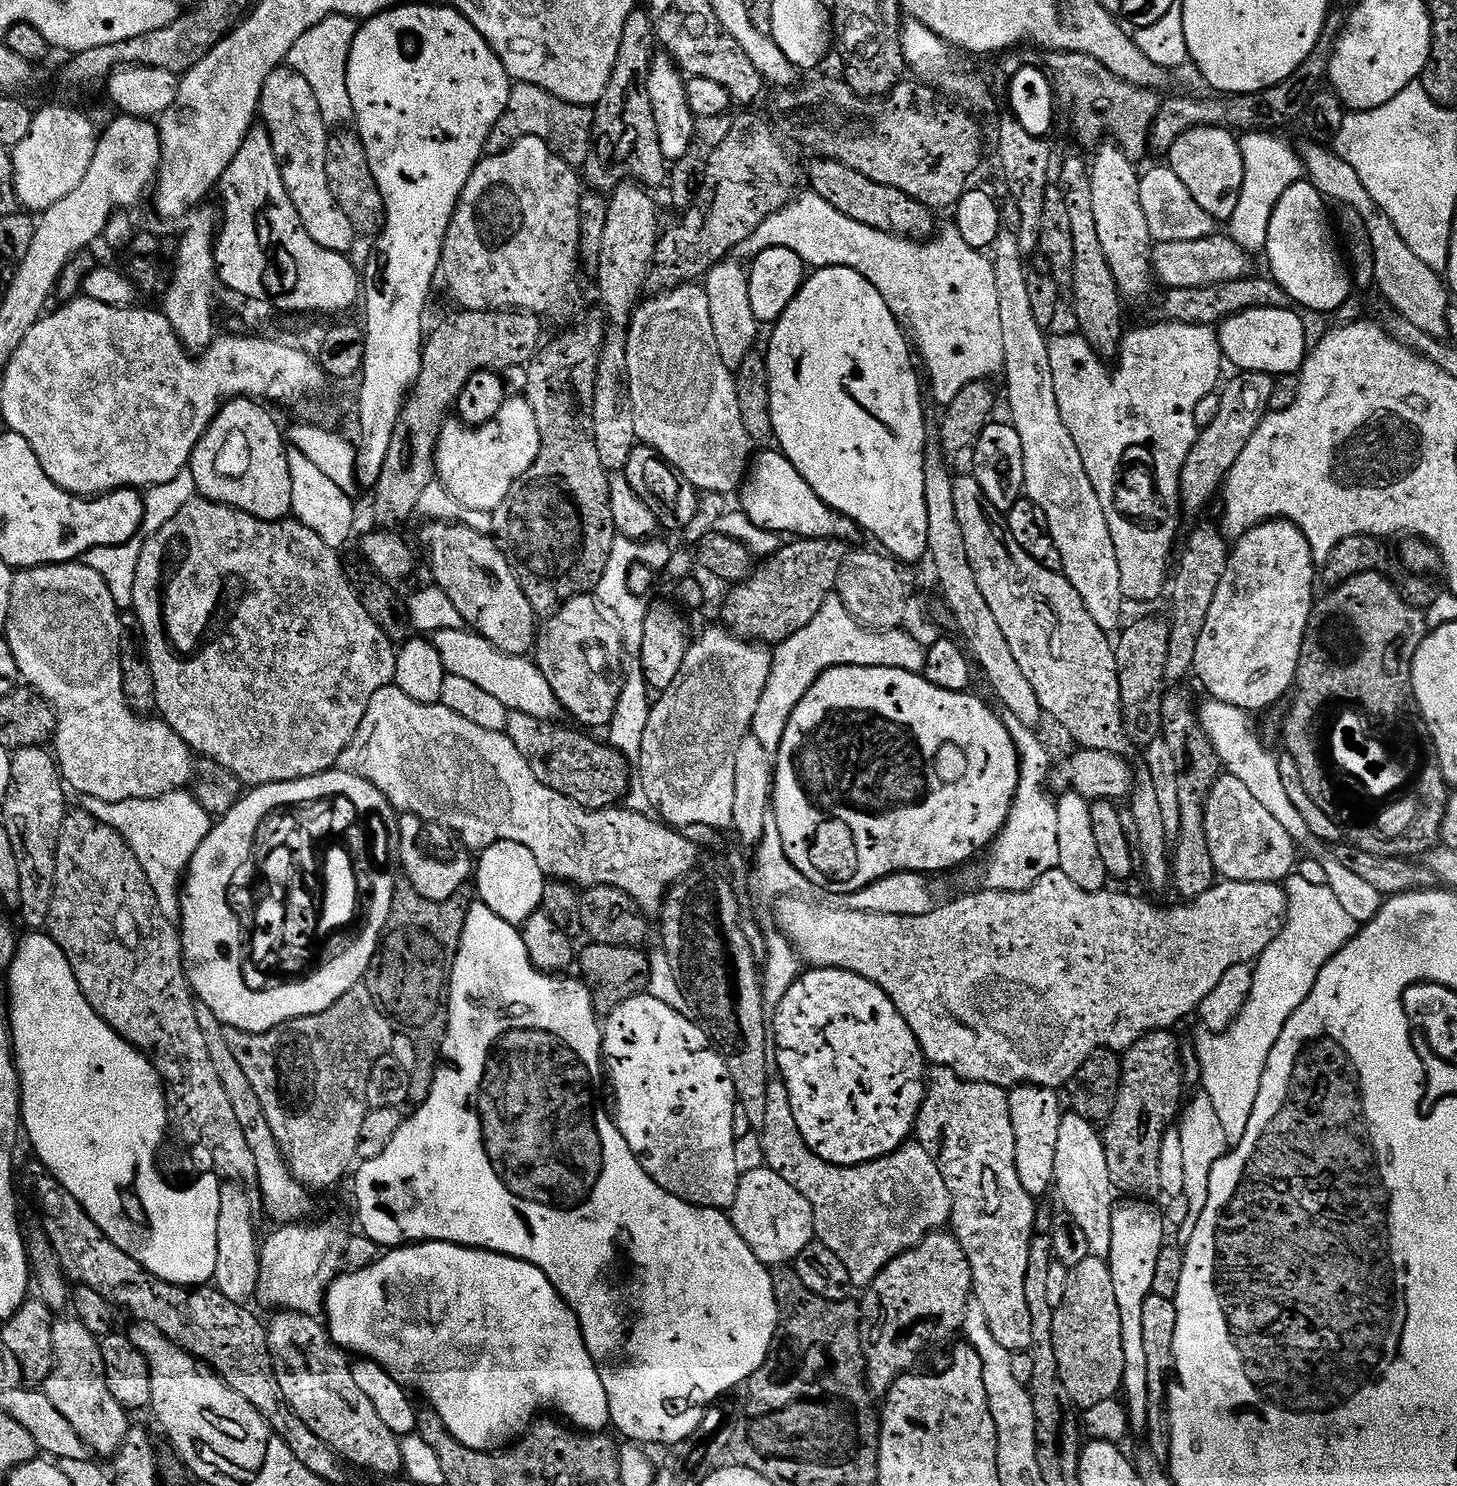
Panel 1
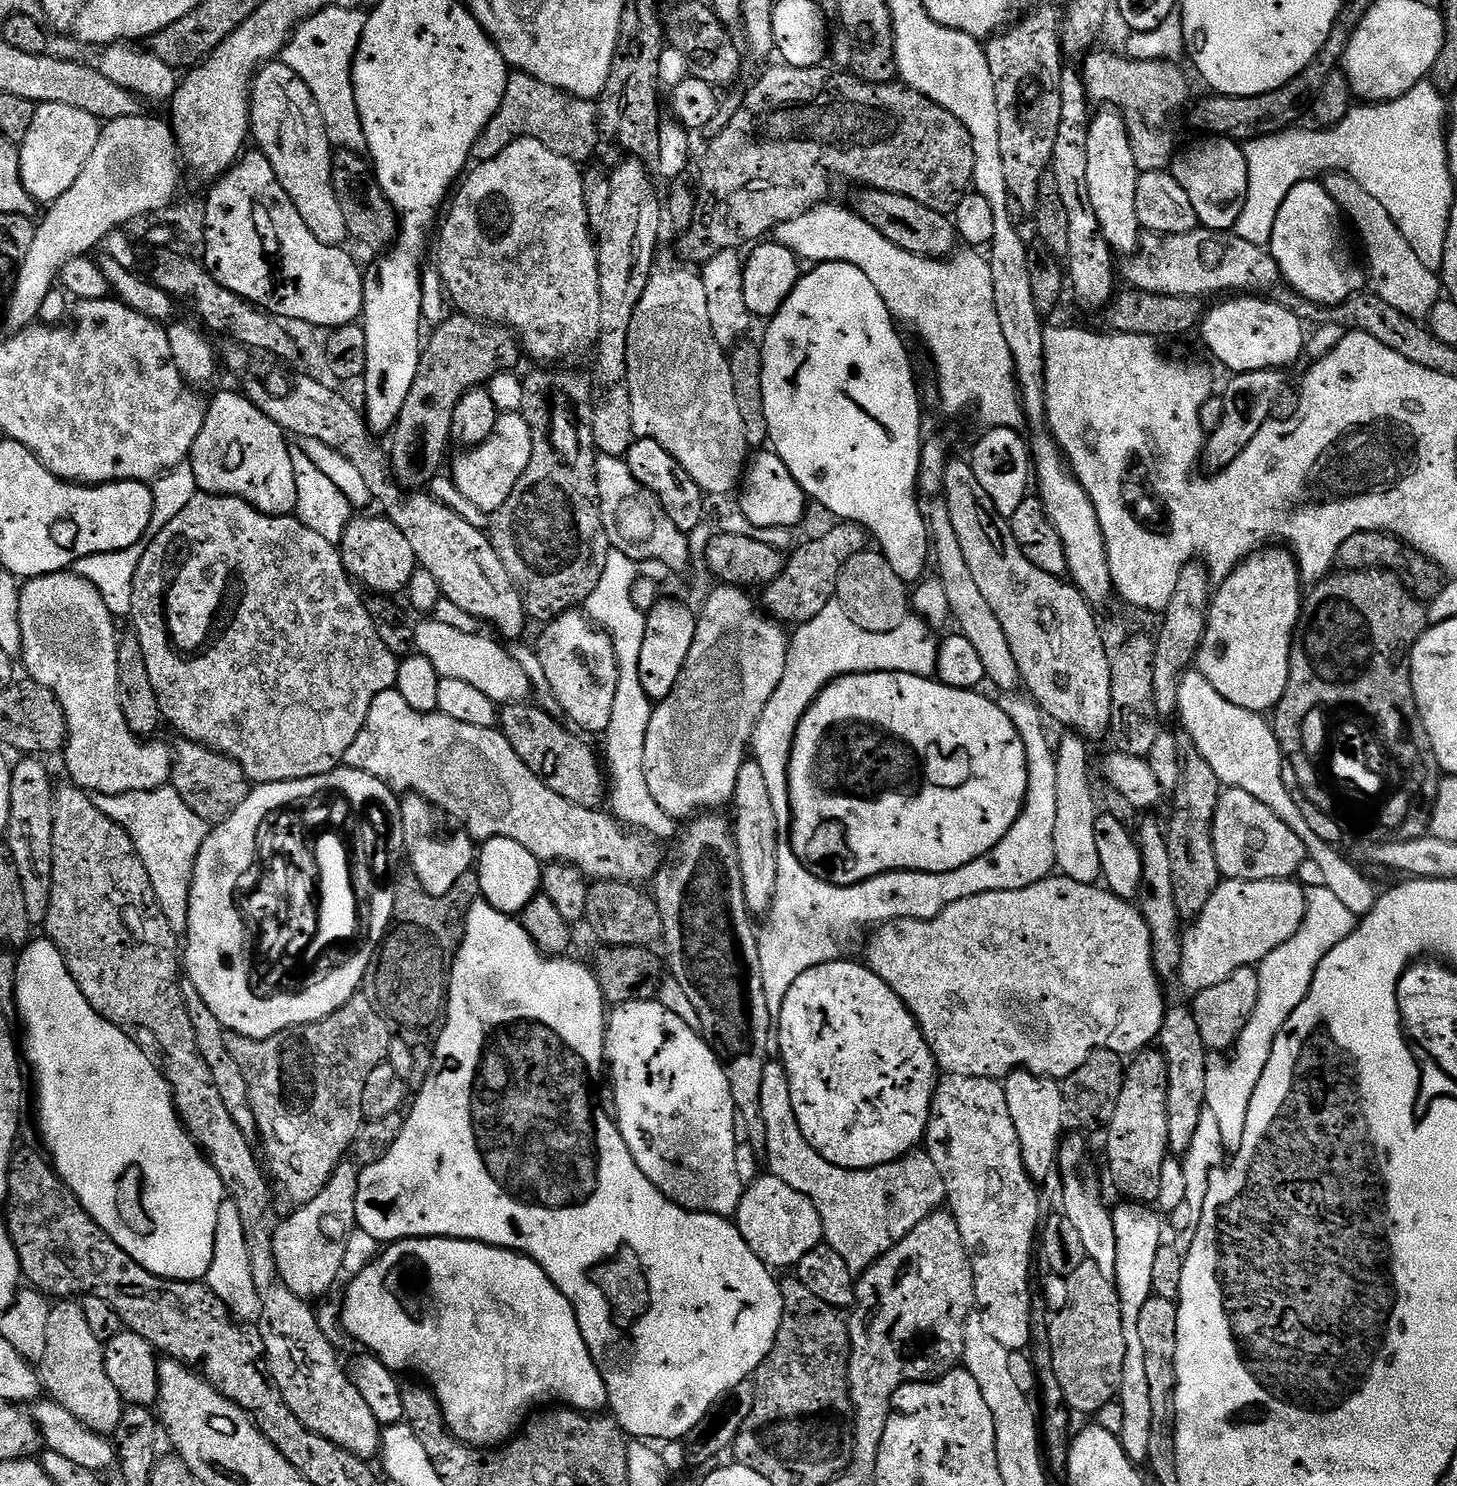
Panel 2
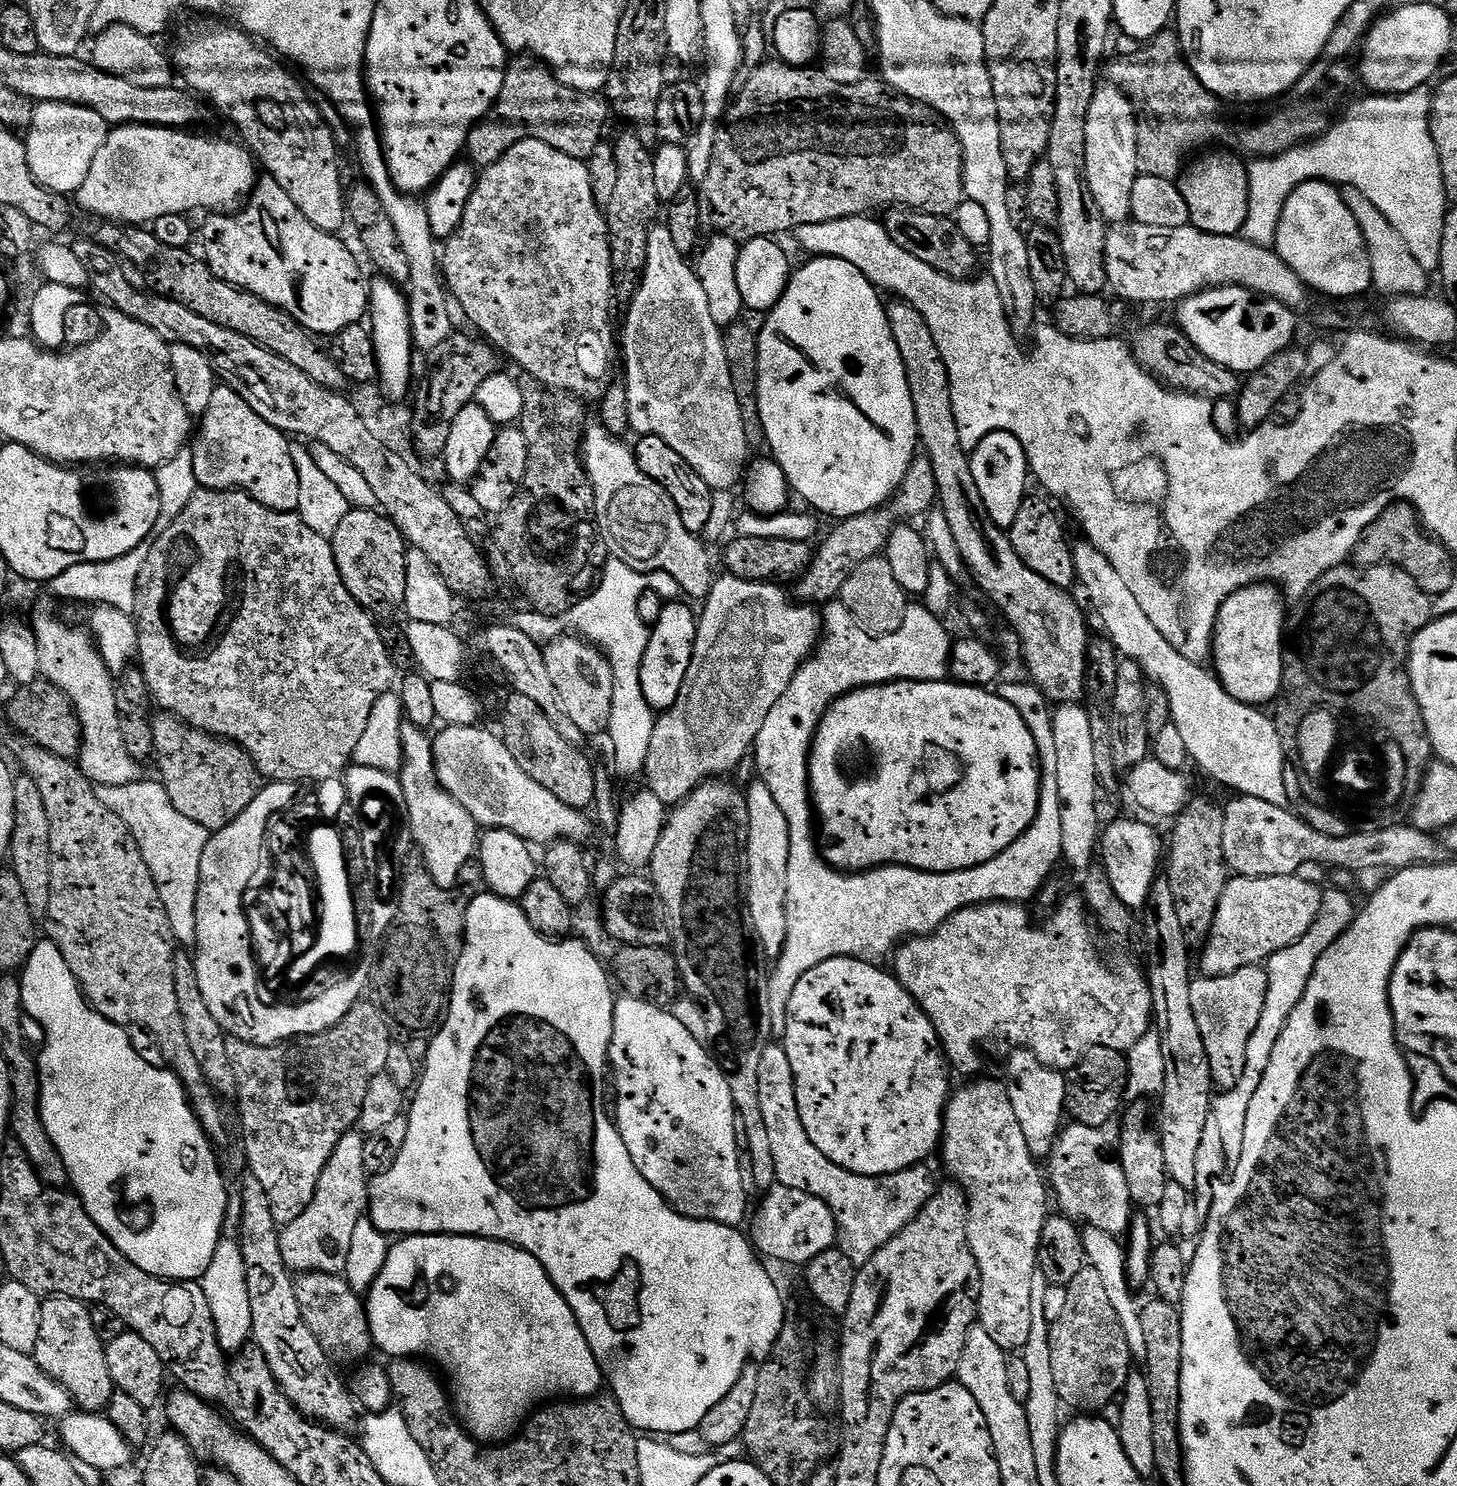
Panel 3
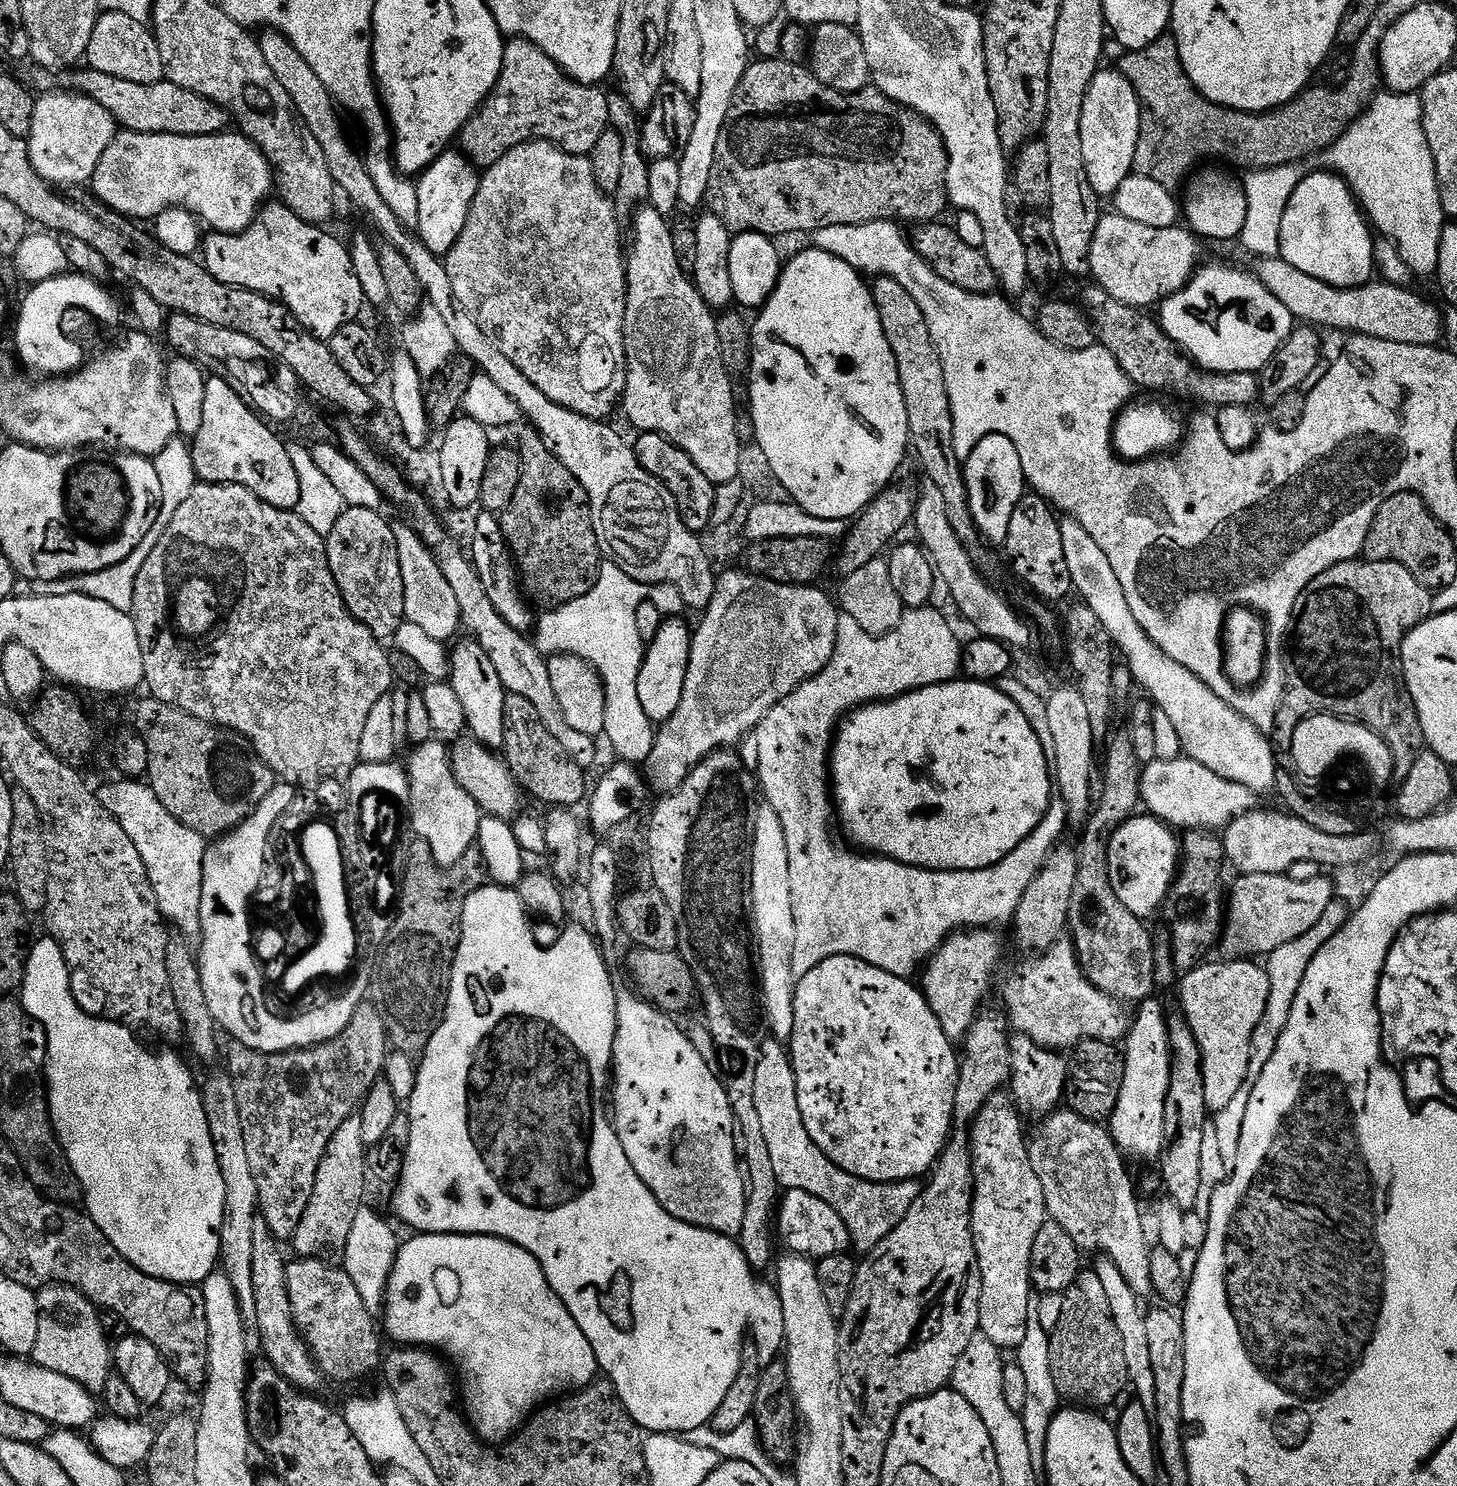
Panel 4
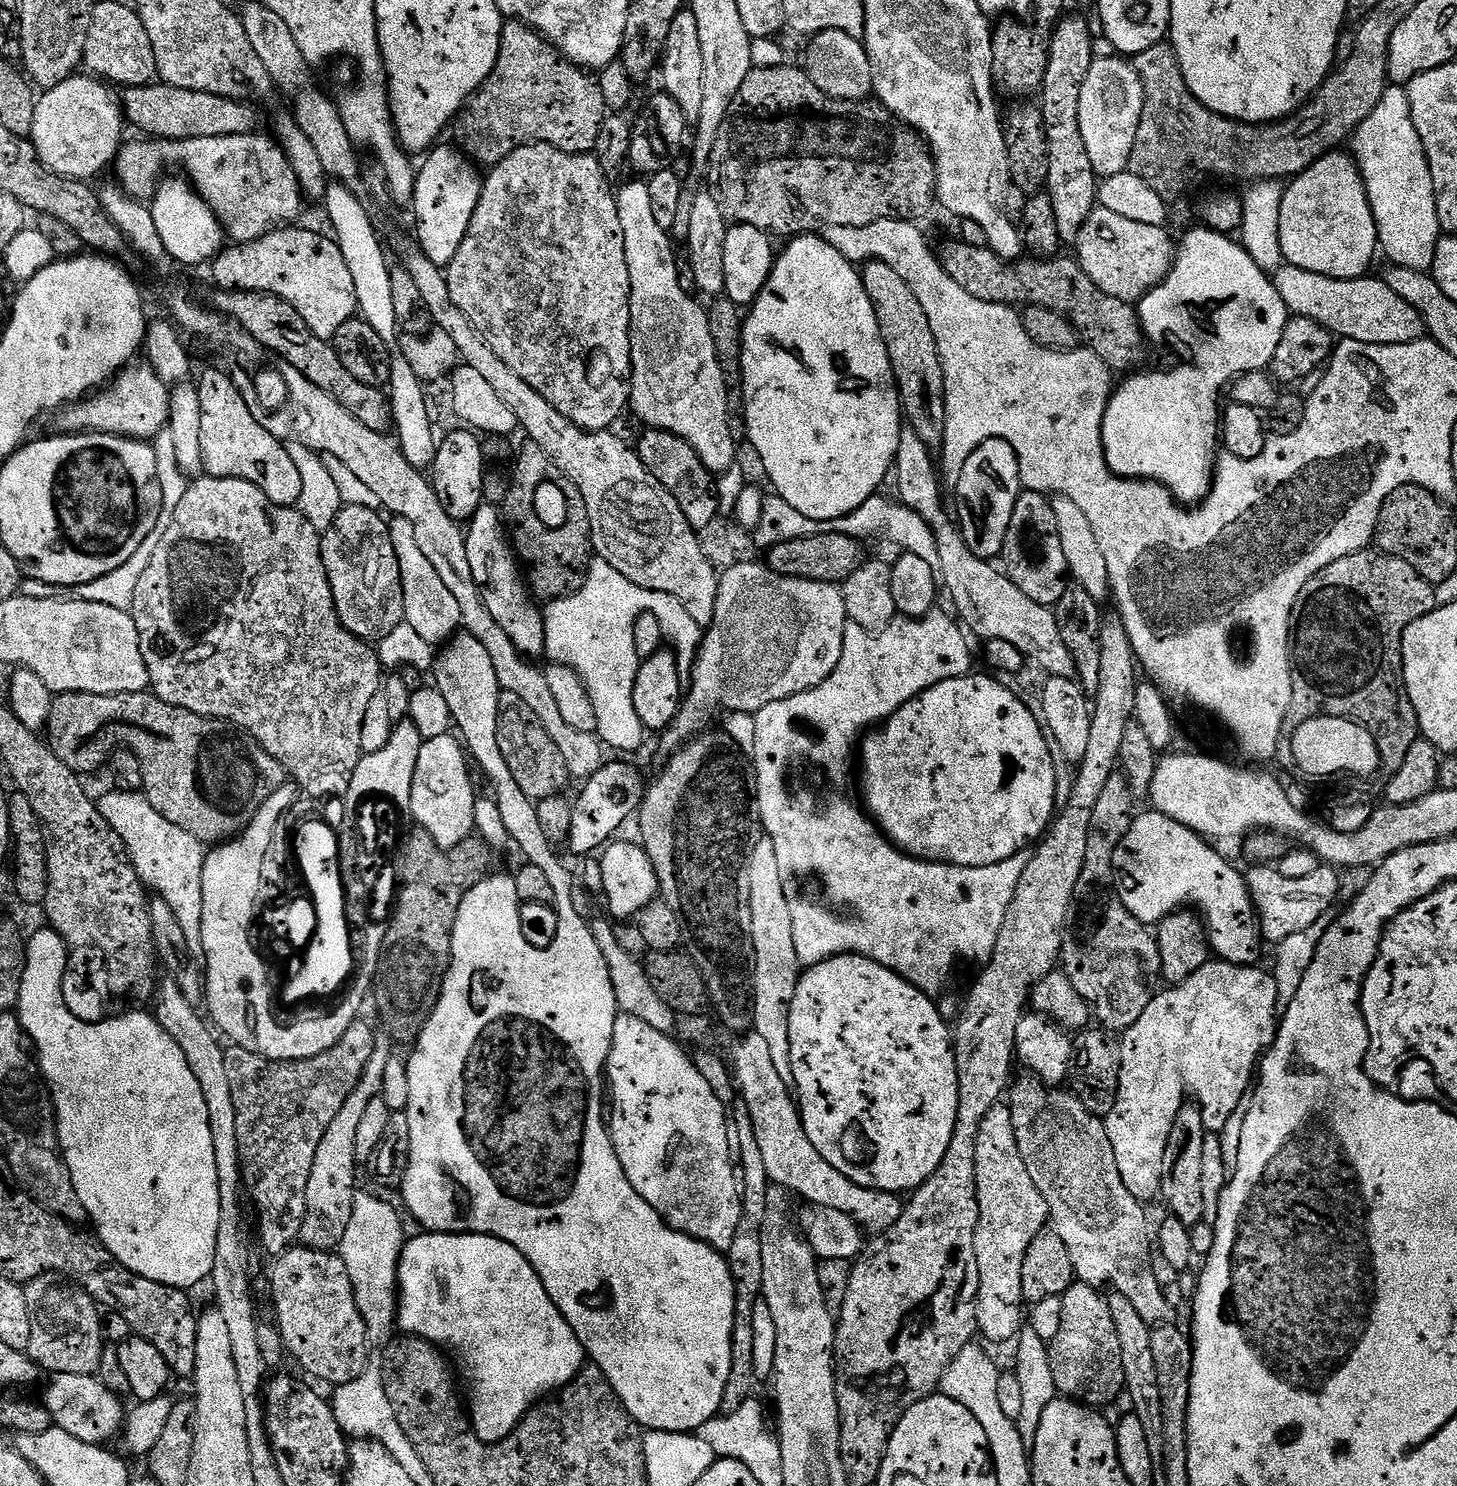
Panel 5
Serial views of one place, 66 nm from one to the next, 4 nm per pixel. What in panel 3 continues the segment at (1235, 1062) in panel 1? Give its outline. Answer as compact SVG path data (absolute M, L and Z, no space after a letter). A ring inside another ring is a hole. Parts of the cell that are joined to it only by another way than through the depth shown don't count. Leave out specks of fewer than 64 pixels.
M1344 890L1333 891L1324 892L1324 901L1318 910L1318 916L1314 918L1314 924L1310 926L1310 930L1306 930L1306 934L1302 934L1302 938L1298 938L1298 942L1286 946L1286 950L1278 950L1267 960L1268 989L1266 990L1266 1004L1262 1006L1262 1016L1258 1018L1258 1024L1254 1026L1254 1032L1250 1034L1250 1042L1246 1046L1246 1060L1242 1076L1238 1078L1238 1082L1233 1088L1221 1091L1212 1101L1210 1119L1218 1122L1218 1131L1220 1131L1220 1137L1222 1138L1222 1146L1226 1149L1226 1158L1229 1165L1234 1166L1238 1162L1238 1158L1242 1158L1242 1138L1246 1138L1246 1114L1250 1110L1250 1098L1254 1098L1254 1094L1262 1082L1262 1074L1270 1062L1270 1054L1274 1050L1274 1046L1278 1046L1278 1038L1282 1034L1294 1006L1298 1006L1298 1002L1302 1002L1302 994L1306 994L1306 986L1314 974L1314 966L1318 966L1318 958L1322 958L1322 954L1326 954L1326 950L1330 950L1330 946L1334 941L1356 919L1358 908L1357 905L1352 905L1351 898L1346 894L1348 892Z

